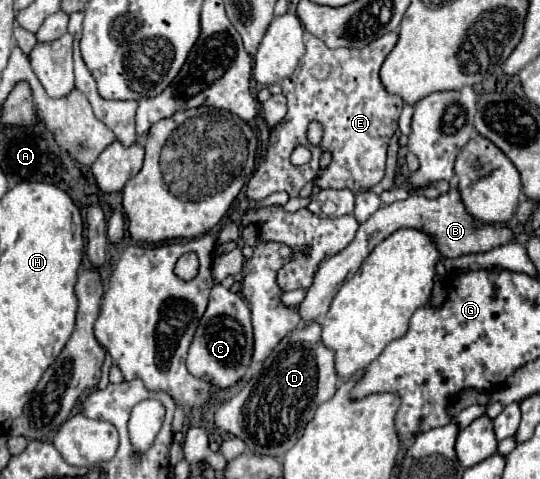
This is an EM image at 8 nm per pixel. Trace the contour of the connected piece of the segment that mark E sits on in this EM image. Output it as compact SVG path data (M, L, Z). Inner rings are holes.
M388 32L360 50L332 50L314 36L306 42L306 52L298 62L296 72L282 80L282 90L288 98L288 114L278 126L272 128L266 162L256 170L246 186L250 200L264 200L274 192L298 196L302 186L308 182L314 182L318 188L350 188L352 192L358 192L360 188L370 188L384 178L386 148L398 130L398 116L402 112L404 100L384 88L378 72L396 42L398 32ZM310 122L320 122L324 128L324 136L318 146L310 144L306 138ZM296 142L310 148L310 164L290 164L290 154ZM324 152L332 154L332 160L326 168L320 166Z

